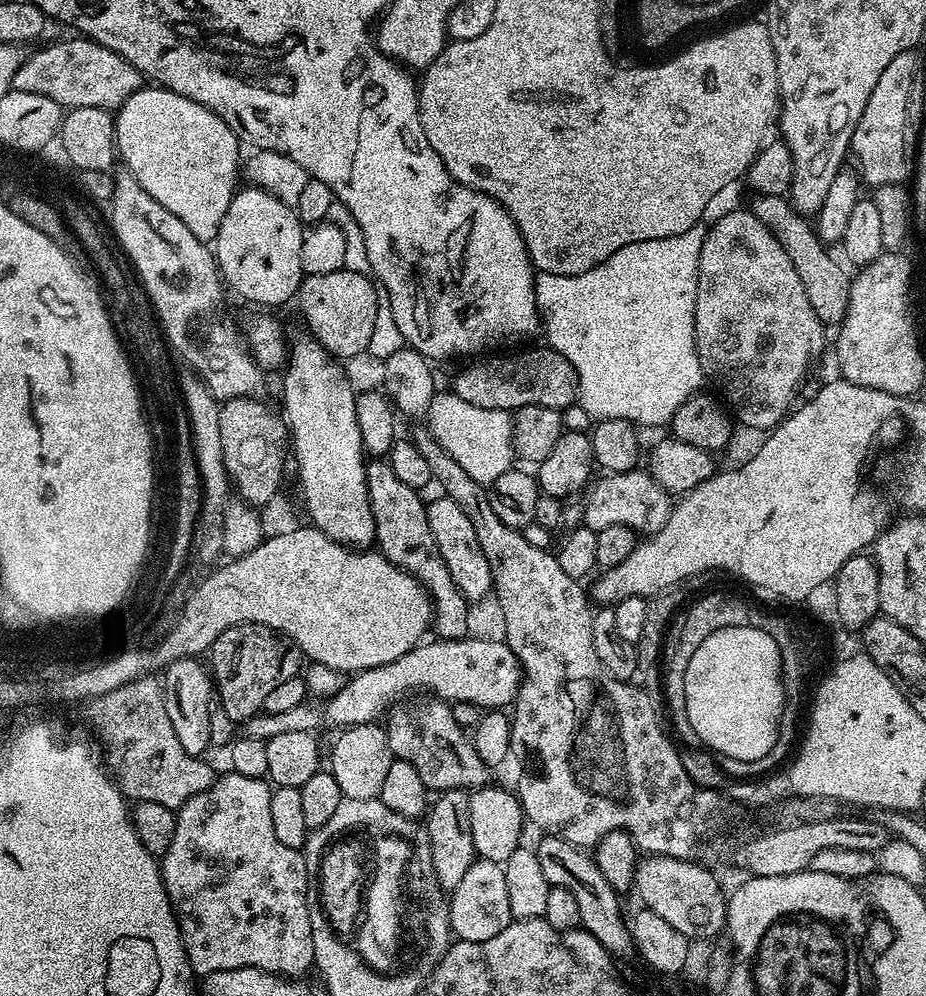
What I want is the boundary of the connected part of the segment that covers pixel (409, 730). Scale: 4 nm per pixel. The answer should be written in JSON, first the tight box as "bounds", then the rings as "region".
{"bounds":[386,698,490,791],"region":[[[416,698],[412,702],[409,708],[396,706],[387,713],[386,729],[393,757],[410,762],[427,788],[444,791],[485,787],[490,770],[472,744],[469,733],[454,720],[452,704],[435,698]]]}

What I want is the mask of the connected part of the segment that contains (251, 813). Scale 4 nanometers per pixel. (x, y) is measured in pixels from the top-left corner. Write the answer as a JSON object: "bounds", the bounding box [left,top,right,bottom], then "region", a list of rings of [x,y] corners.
{"bounds":[159,770,314,978],"region":[[[233,770],[217,775],[211,786],[194,794],[176,812],[176,825],[174,826],[174,842],[170,842],[170,850],[159,861],[160,877],[164,879],[166,894],[172,903],[172,912],[180,927],[180,940],[188,955],[188,961],[193,973],[203,978],[221,972],[222,970],[238,970],[239,968],[257,968],[263,972],[273,972],[276,976],[285,978],[304,978],[307,972],[314,968],[314,938],[310,930],[310,910],[306,902],[306,890],[308,874],[303,851],[299,848],[285,846],[278,842],[274,835],[274,825],[270,818],[270,798],[272,797],[273,785],[267,779],[258,777],[247,777]]]}

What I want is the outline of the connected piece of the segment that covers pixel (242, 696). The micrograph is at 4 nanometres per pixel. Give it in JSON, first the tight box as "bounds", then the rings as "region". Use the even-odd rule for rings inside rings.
{"bounds":[211,624,301,722],"region":[[[239,624],[226,630],[212,643],[211,656],[211,679],[221,696],[223,709],[235,722],[243,722],[257,715],[264,707],[266,694],[301,671],[300,649],[273,628],[261,624]]]}

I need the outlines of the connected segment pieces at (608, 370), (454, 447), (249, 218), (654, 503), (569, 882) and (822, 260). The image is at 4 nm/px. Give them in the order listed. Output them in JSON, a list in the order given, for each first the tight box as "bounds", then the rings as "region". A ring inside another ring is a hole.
[{"bounds":[536,222,709,428],"region":[[[701,222],[690,226],[683,234],[674,234],[670,238],[658,238],[646,242],[634,242],[630,246],[622,246],[606,262],[594,266],[594,270],[586,270],[582,274],[563,276],[562,274],[550,274],[542,272],[536,278],[536,310],[540,314],[542,336],[545,336],[547,347],[562,354],[570,362],[570,366],[576,371],[578,390],[580,391],[578,402],[596,420],[609,420],[610,418],[622,418],[629,420],[631,424],[644,428],[656,428],[659,424],[667,425],[674,418],[675,412],[687,399],[699,393],[706,384],[706,377],[702,366],[698,362],[698,350],[696,349],[696,327],[694,326],[694,302],[698,290],[698,254],[702,254],[702,242],[706,238],[709,225]]]},{"bounds":[426,390,514,486],"region":[[[445,390],[445,392],[441,391],[437,394],[430,402],[426,424],[432,429],[432,436],[442,446],[442,450],[446,450],[446,454],[450,454],[450,458],[454,458],[454,462],[458,462],[458,466],[462,466],[462,470],[466,470],[466,474],[470,474],[470,478],[474,478],[474,482],[490,486],[494,482],[494,478],[498,478],[498,474],[506,474],[506,470],[513,467],[514,464],[512,417],[513,413],[510,412],[486,410],[482,406],[470,406],[470,402],[462,402],[462,398],[458,398],[455,392]]]},{"bounds":[214,187,305,304],"region":[[[241,187],[230,202],[230,210],[226,210],[226,218],[222,218],[222,226],[218,226],[214,241],[216,264],[220,267],[225,285],[252,304],[284,304],[291,296],[293,299],[305,277],[302,270],[302,238],[305,231],[305,225],[296,217],[293,205],[274,198],[274,194],[261,188]]]},{"bounds":[582,472,674,534],"region":[[[610,472],[601,477],[600,481],[597,479],[587,489],[588,497],[582,500],[583,527],[598,533],[606,530],[606,526],[626,526],[637,534],[651,534],[668,521],[674,503],[673,497],[652,477],[651,472]]]},{"bounds":[534,834,632,956],"region":[[[547,834],[539,837],[541,840],[534,844],[534,851],[542,866],[542,874],[546,874],[549,885],[554,888],[568,888],[570,894],[578,901],[580,928],[588,932],[608,951],[609,956],[632,956],[632,929],[626,923],[626,916],[620,913],[618,893],[606,882],[606,874],[598,870],[595,859],[585,849],[576,848],[557,836]]]},{"bounds":[750,195,850,326],"region":[[[753,195],[750,211],[758,222],[762,222],[778,238],[782,250],[790,254],[790,262],[794,262],[794,270],[798,270],[798,278],[802,278],[802,286],[806,290],[806,298],[810,298],[810,306],[814,314],[820,319],[820,323],[825,326],[839,326],[844,323],[844,315],[848,309],[848,299],[850,298],[850,272],[839,259],[835,260],[831,256],[829,249],[823,240],[816,235],[815,227],[808,224],[803,215],[797,212],[795,207],[783,195],[763,196]]]}]

